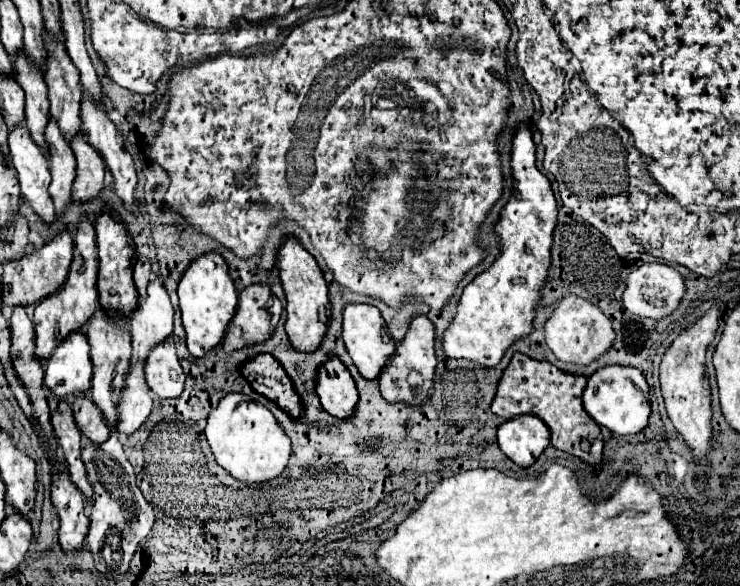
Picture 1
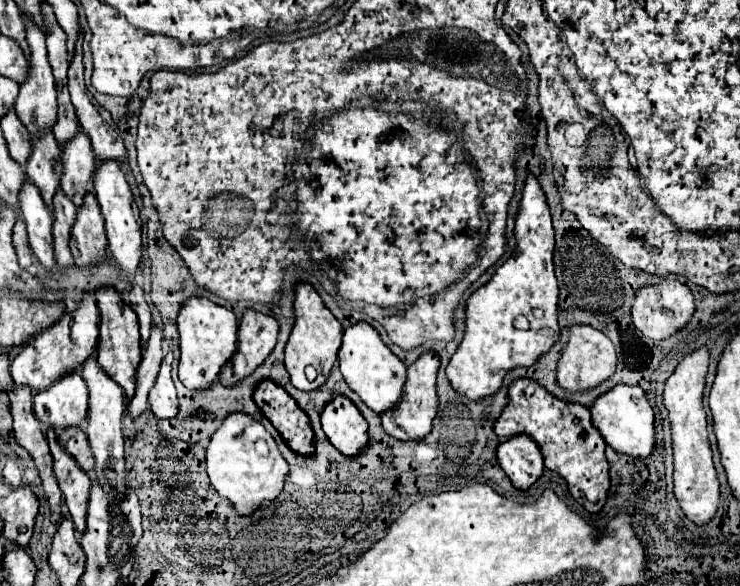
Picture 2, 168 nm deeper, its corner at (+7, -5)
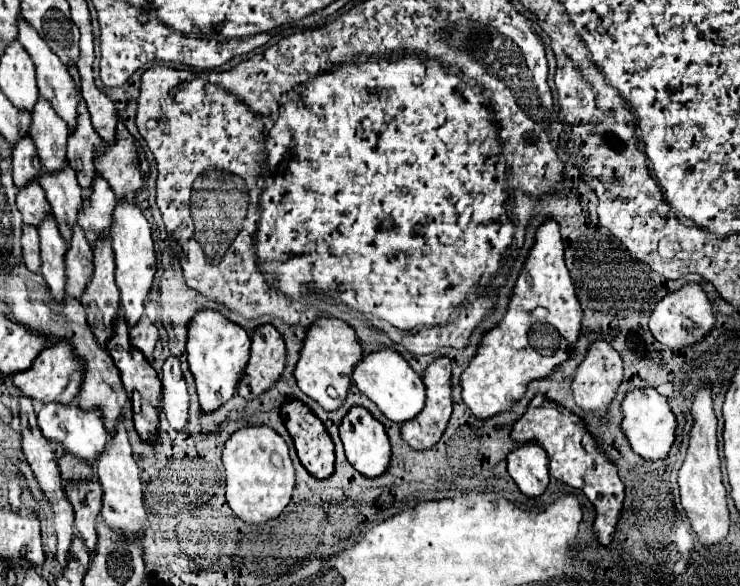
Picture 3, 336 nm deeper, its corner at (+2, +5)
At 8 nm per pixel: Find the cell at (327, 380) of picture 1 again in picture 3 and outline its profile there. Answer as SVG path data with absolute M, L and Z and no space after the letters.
M352 406L340 422L340 438L348 462L364 476L380 476L390 462L384 426L362 406Z

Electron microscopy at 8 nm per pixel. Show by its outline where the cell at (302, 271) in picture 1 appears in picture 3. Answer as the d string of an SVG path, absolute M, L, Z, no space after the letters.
M318 316L314 324L306 330L294 376L304 394L316 400L322 408L336 410L346 396L346 390L350 386L350 372L354 370L354 364L360 358L362 358L362 344L358 342L354 328L334 316Z

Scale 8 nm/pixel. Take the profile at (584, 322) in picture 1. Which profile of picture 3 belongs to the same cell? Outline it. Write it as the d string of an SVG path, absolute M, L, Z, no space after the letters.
M594 340L582 360L582 364L576 368L574 380L572 380L572 392L574 392L574 400L578 406L582 406L586 412L592 410L600 416L606 414L608 404L612 402L616 388L622 382L622 358L620 354L614 350L614 346L606 340Z

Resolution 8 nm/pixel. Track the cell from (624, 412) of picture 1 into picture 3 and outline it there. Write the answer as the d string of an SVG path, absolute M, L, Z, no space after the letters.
M634 388L626 392L622 404L622 432L628 438L632 450L640 454L644 460L660 460L666 458L670 452L670 446L674 442L674 428L676 418L666 402L664 396L660 396L654 388Z

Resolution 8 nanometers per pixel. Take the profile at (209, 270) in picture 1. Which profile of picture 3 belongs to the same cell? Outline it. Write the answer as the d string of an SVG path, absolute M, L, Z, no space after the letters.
M202 308L194 314L194 318L188 324L188 366L196 382L196 392L200 398L200 406L210 412L222 402L230 400L230 396L236 390L236 384L240 380L240 374L248 362L250 352L250 336L248 332L222 316L218 310Z

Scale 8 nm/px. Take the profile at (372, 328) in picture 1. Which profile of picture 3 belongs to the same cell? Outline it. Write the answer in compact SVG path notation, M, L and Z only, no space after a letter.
M382 346L376 352L368 352L362 356L362 360L354 366L352 374L354 384L362 394L366 394L380 410L382 414L392 422L406 422L414 418L424 408L424 384L420 376L410 368L410 364L404 360L404 356L388 346Z

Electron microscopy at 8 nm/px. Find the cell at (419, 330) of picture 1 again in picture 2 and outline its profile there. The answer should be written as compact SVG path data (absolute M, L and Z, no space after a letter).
M425 352L415 364L409 366L407 374L407 382L405 382L405 392L403 392L403 400L395 410L387 410L385 414L381 414L381 422L383 422L383 430L395 438L395 440L423 440L431 428L433 428L433 420L437 416L437 408L439 408L439 400L437 400L437 392L435 392L435 378L437 378L437 370L439 370L439 356L435 352Z

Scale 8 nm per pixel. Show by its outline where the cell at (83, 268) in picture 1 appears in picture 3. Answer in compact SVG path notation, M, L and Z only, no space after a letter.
M66 338L62 340L54 340L50 346L46 346L38 356L36 360L32 362L32 366L28 370L22 370L22 372L16 372L14 374L14 386L30 396L30 398L36 398L40 402L50 402L50 400L62 400L62 402L70 402L78 396L80 392L80 384L82 384L82 376L84 376L84 364L82 360L78 358L76 350L74 350L74 344Z

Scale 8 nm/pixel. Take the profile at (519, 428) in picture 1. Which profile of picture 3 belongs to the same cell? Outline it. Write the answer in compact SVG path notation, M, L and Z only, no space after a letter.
M536 442L516 446L508 454L508 472L526 496L540 496L550 482L546 450Z

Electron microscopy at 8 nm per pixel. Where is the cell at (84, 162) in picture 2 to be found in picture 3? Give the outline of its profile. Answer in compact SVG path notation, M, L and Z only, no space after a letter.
M100 172L94 174L90 194L84 196L82 208L78 212L78 224L86 232L86 240L94 244L98 236L108 236L110 228L110 212L114 210L116 194L110 184L102 178Z

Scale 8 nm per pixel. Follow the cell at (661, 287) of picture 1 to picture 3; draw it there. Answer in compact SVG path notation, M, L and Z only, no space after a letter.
M688 282L680 290L668 292L664 298L658 300L656 308L650 314L648 326L650 326L650 332L654 334L654 338L660 344L664 344L668 348L684 348L688 344L698 342L702 336L706 336L714 328L714 324L716 324L714 310L710 306L706 292L698 284Z

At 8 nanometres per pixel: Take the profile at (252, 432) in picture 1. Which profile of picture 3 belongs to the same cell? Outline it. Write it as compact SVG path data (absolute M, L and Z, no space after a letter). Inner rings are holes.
M244 426L244 428L236 430L224 444L222 462L224 462L224 468L226 468L226 500L228 500L228 506L244 522L258 524L258 522L266 522L270 518L276 518L286 508L286 504L290 502L292 490L294 490L294 466L292 466L292 460L288 456L286 442L270 426ZM272 452L278 452L278 456L280 456L278 462L272 460Z

